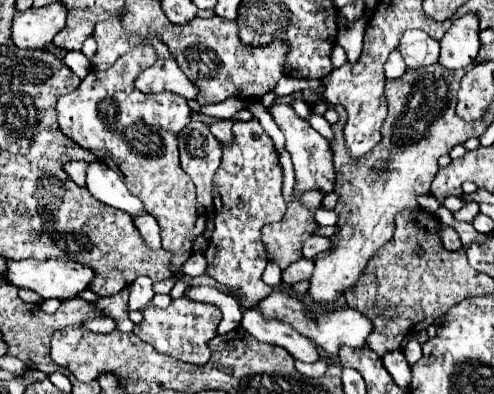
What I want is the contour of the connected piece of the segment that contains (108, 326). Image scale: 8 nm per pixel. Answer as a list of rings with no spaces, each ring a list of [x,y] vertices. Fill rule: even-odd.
[[[101,317],[85,321],[83,326],[95,333],[110,333],[117,329],[116,322],[110,317]]]

